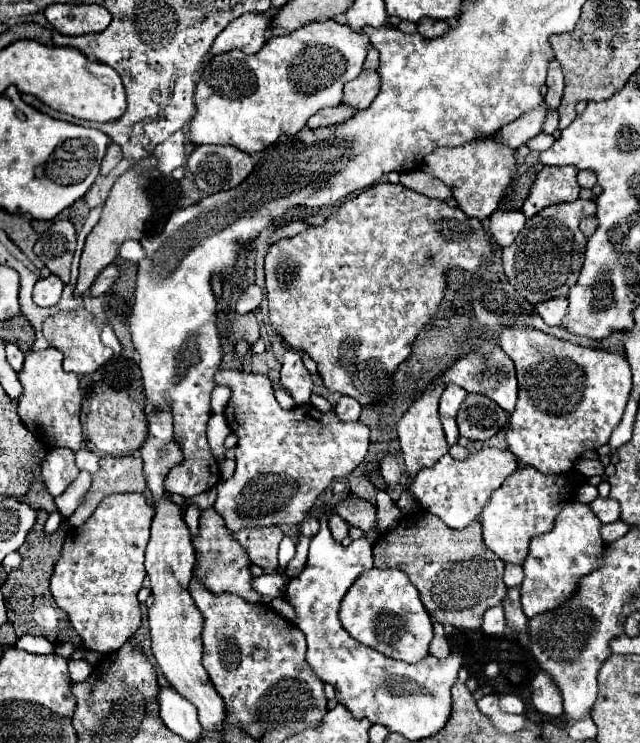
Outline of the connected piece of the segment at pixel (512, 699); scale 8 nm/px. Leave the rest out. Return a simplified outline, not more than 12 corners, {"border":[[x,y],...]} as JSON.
{"border":[[515,694],[501,696],[503,712],[521,714],[523,702]]}

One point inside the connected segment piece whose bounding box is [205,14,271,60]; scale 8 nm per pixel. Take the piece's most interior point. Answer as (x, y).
(249, 33)

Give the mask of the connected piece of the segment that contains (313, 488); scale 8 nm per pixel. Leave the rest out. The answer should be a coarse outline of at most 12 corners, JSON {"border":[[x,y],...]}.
{"border":[[219,370],[239,436],[227,528],[301,524],[370,430],[283,410],[267,374]]}

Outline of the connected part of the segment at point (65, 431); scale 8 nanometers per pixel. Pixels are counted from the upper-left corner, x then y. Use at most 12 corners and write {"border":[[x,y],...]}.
{"border":[[57,348],[19,372],[23,424],[47,446],[83,442],[77,374]]}

